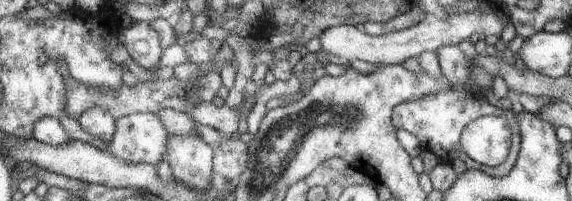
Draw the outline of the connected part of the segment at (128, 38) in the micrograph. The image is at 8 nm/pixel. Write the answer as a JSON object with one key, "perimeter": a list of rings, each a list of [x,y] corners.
{"perimeter":[[[135,21],[131,27],[125,26],[125,29],[119,32],[118,39],[126,47],[130,57],[145,69],[154,70],[160,65],[162,59],[162,45],[160,45],[160,36],[155,27],[150,26],[151,21]]]}

